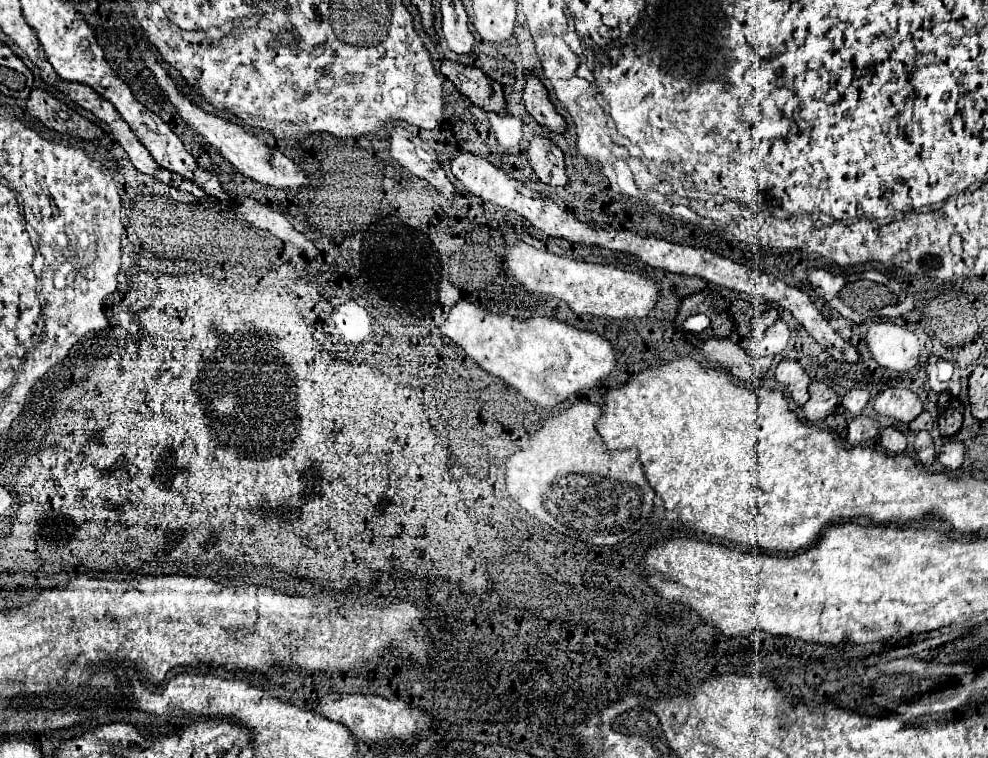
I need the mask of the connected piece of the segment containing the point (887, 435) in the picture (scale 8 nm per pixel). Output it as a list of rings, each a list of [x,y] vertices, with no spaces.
[[[885,428],[881,434],[881,446],[891,452],[905,452],[907,450],[907,438],[897,428]]]

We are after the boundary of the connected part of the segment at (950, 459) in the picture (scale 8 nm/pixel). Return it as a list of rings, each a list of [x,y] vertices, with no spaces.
[[[961,442],[945,444],[943,452],[939,454],[939,462],[947,470],[957,470],[963,464],[963,444]]]

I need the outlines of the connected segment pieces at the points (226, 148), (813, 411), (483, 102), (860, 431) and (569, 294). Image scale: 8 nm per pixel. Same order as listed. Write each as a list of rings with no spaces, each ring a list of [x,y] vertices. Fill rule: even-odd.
[[[139,42],[139,50],[143,50],[145,64],[147,64],[147,66],[151,68],[151,72],[155,74],[159,86],[165,90],[165,94],[167,94],[169,100],[173,102],[173,106],[177,108],[179,116],[181,116],[187,124],[191,124],[211,146],[219,148],[219,152],[221,152],[243,176],[249,176],[249,178],[253,178],[253,180],[257,180],[257,182],[261,182],[261,184],[273,186],[273,188],[277,188],[277,190],[287,190],[287,192],[291,192],[291,194],[301,194],[301,190],[307,188],[307,176],[305,176],[305,172],[299,170],[285,154],[281,154],[279,150],[271,150],[271,148],[265,146],[259,138],[255,138],[253,134],[249,134],[249,132],[243,130],[241,126],[231,124],[231,122],[227,122],[227,120],[223,120],[223,118],[217,118],[217,116],[209,116],[207,112],[203,112],[201,108],[197,108],[189,98],[185,98],[183,94],[179,94],[179,90],[177,90],[175,82],[171,80],[171,76],[167,74],[167,70],[165,70],[161,64],[157,64],[153,52],[149,52],[149,50],[143,46],[143,42]]]
[[[811,382],[809,386],[809,402],[803,406],[803,412],[805,412],[805,418],[809,422],[819,422],[819,420],[825,420],[829,414],[835,412],[839,400],[837,400],[837,394],[823,382]]]
[[[443,60],[441,72],[457,86],[457,90],[467,96],[477,108],[485,112],[497,112],[505,114],[505,96],[503,86],[499,82],[493,82],[489,76],[485,76],[479,68],[457,64],[451,60]]]
[[[859,416],[849,422],[849,434],[847,442],[849,444],[861,444],[865,440],[873,440],[879,434],[879,422],[869,416]]]
[[[511,240],[505,244],[505,274],[513,276],[531,294],[555,296],[569,304],[577,314],[593,314],[601,318],[641,318],[647,316],[661,292],[655,282],[633,272],[611,266],[611,264],[587,264],[573,258],[557,256],[547,250],[533,248],[523,240]]]

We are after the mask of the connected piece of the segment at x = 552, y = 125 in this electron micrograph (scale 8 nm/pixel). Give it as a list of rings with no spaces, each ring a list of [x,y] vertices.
[[[527,74],[525,76],[525,92],[523,92],[523,100],[527,106],[527,112],[547,130],[555,132],[555,134],[563,134],[567,130],[567,120],[555,110],[555,106],[549,100],[547,88],[533,76]]]

